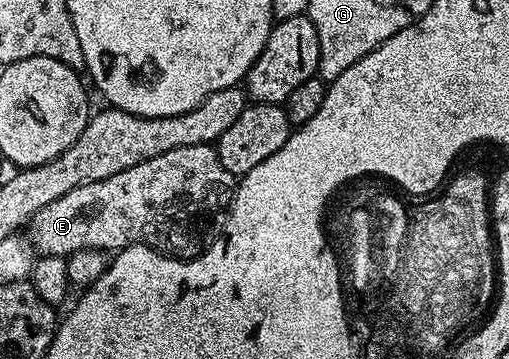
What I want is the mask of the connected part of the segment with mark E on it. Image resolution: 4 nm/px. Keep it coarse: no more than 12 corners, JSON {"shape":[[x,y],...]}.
{"shape":[[173,148],[65,192],[33,219],[40,255],[136,245],[178,206],[215,210],[236,175]]}

